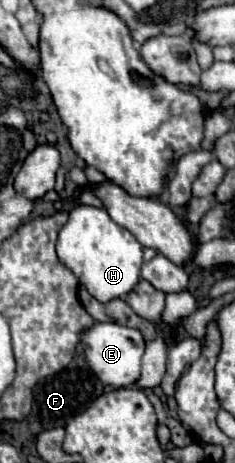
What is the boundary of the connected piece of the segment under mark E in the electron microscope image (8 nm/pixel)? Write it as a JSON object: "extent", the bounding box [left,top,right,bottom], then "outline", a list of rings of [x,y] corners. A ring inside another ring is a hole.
{"extent":[79,322,145,388],"outline":[[[95,322],[93,326],[81,330],[79,338],[81,344],[85,344],[87,364],[103,384],[121,388],[137,382],[141,374],[141,356],[145,352],[143,334],[137,328],[129,328],[117,322]]]}

